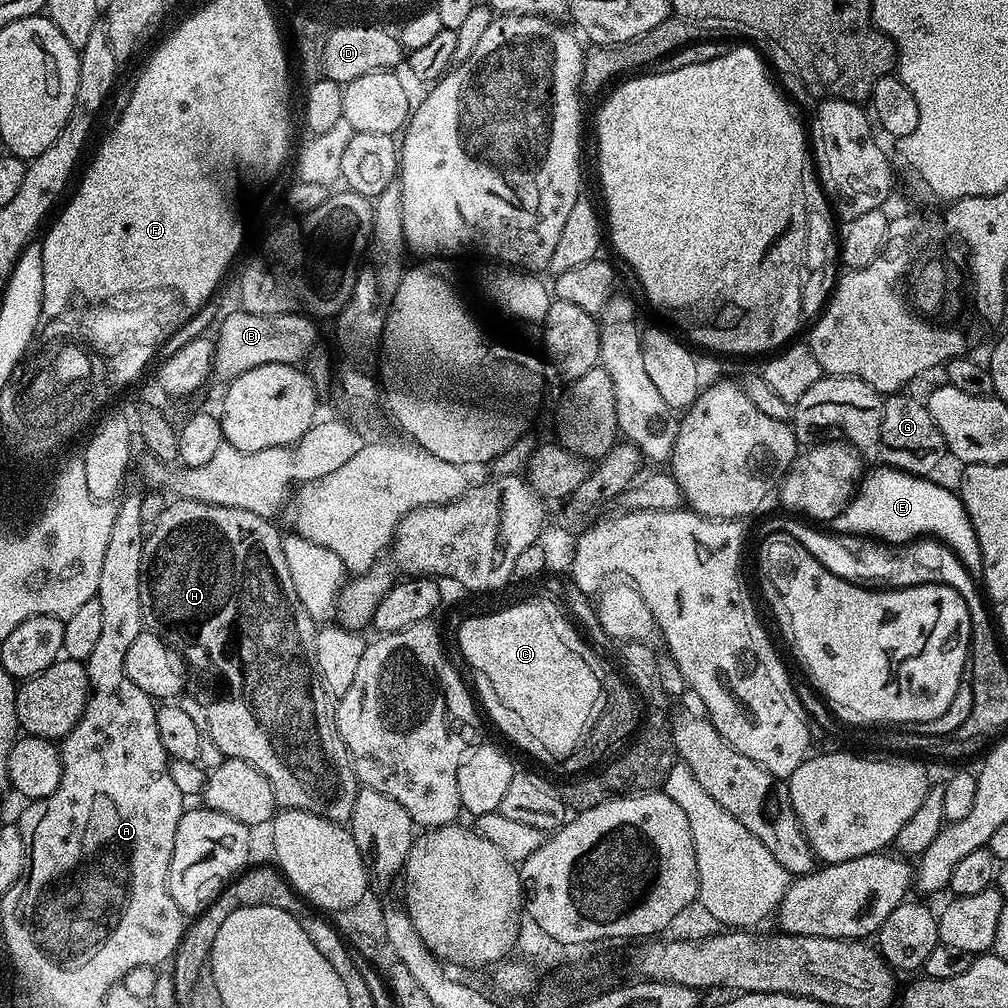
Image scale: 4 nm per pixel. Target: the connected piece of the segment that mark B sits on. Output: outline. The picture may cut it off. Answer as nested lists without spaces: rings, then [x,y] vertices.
[[[235,310],[224,321],[219,321],[220,333],[215,333],[214,358],[212,371],[215,379],[231,382],[246,370],[254,370],[254,366],[270,366],[271,364],[299,365],[313,353],[316,344],[317,321],[302,312],[286,314],[250,314],[243,310]]]

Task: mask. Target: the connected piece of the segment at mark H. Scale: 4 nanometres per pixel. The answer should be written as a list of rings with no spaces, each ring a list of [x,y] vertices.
[[[173,499],[168,508],[162,510],[158,522],[151,525],[150,531],[144,538],[140,567],[140,597],[144,627],[147,631],[158,634],[166,643],[173,645],[183,656],[184,663],[189,669],[197,668],[200,672],[208,672],[213,668],[220,675],[220,680],[224,683],[224,693],[217,700],[207,701],[206,734],[212,739],[214,746],[218,746],[221,757],[250,762],[250,766],[254,766],[254,770],[261,772],[266,782],[270,782],[270,790],[274,790],[274,798],[281,809],[302,810],[318,814],[335,824],[347,825],[354,814],[358,781],[352,769],[352,759],[346,750],[346,742],[342,742],[342,734],[338,734],[336,729],[336,717],[330,707],[329,697],[320,684],[320,675],[316,673],[314,642],[318,624],[307,612],[301,599],[298,598],[297,591],[294,590],[283,553],[282,532],[279,532],[272,523],[269,517],[250,514],[250,510],[227,508],[197,500]]]

